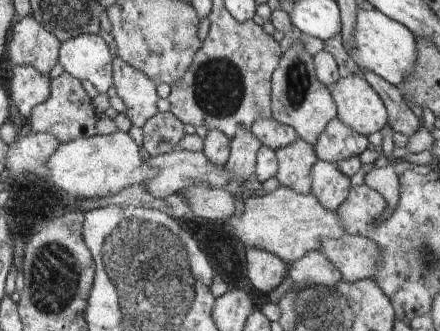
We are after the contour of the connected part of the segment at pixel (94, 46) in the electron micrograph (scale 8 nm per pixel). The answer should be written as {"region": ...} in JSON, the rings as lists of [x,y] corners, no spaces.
{"region":[[[83,34],[61,43],[58,62],[64,73],[92,82],[98,94],[106,94],[112,86],[112,56],[99,34]]]}

